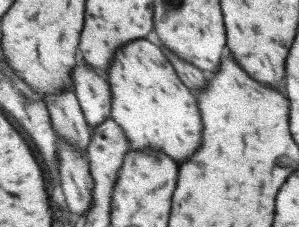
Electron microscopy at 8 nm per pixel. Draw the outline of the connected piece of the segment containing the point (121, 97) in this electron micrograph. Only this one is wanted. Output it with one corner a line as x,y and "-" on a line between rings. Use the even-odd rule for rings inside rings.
137,39
133,43
127,43
123,51
119,49
113,53
113,61
105,73
111,94
109,115
121,127
129,143
129,150
153,149
155,153
165,153
167,157
171,157
171,161
179,164
187,161
187,157
201,147
200,113
194,93
181,83
162,50
145,39

